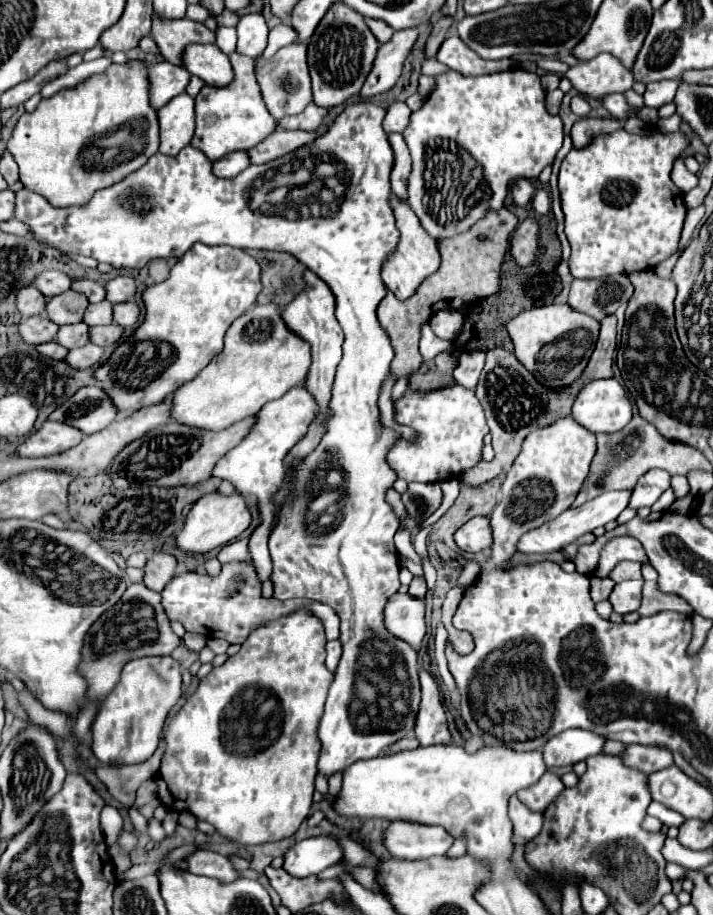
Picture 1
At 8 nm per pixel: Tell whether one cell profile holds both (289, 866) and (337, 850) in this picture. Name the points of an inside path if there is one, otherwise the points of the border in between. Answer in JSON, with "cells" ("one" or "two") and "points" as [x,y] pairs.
{"cells":"one","points":[[290,867]]}

